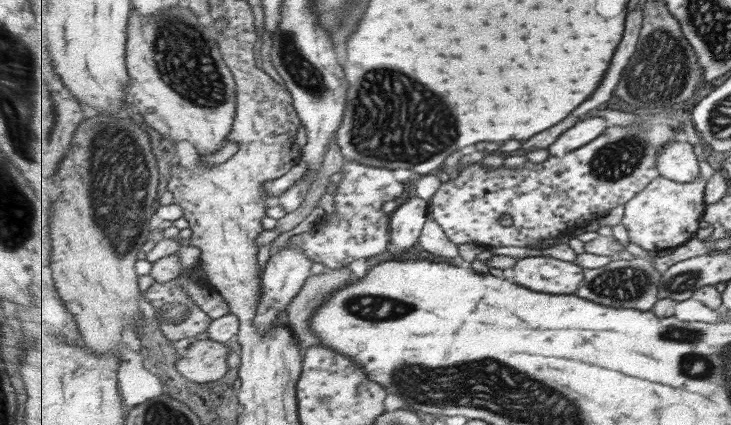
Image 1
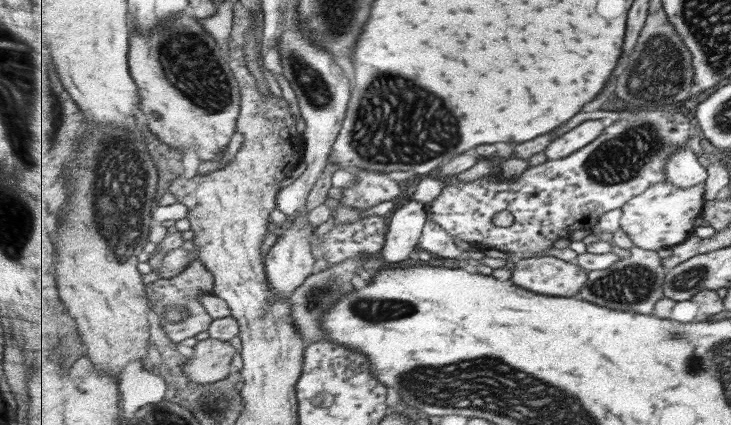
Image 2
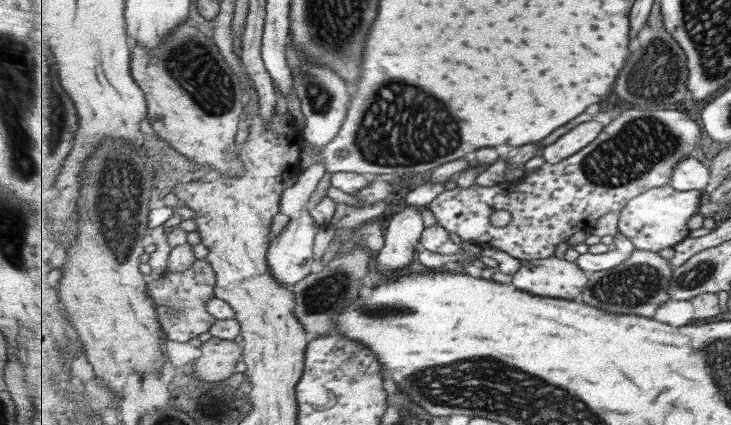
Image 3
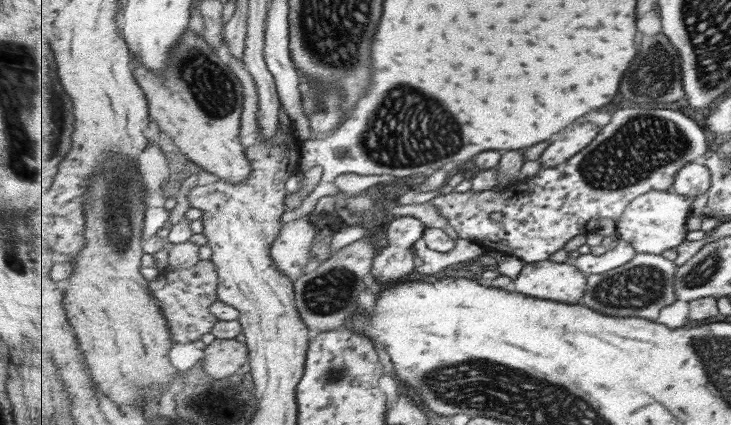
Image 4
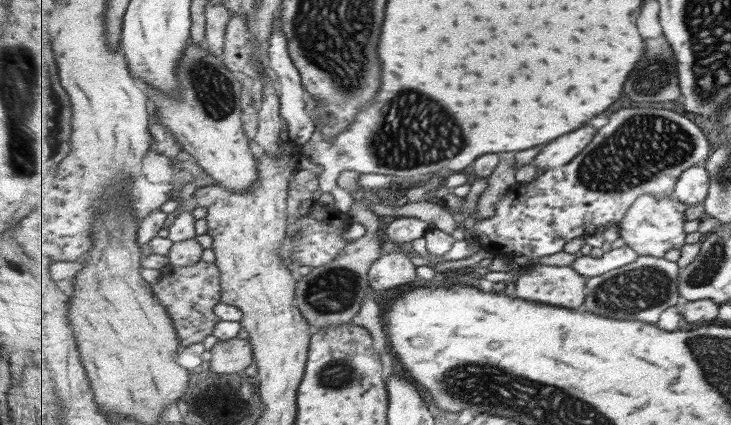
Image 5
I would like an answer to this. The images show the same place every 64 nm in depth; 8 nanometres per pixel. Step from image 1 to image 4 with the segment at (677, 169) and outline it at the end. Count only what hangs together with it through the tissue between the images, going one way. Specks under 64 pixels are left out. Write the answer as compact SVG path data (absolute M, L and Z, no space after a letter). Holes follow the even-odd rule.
M703 161L690 162L684 166L675 177L673 190L676 193L693 197L694 200L707 197L707 192L712 185L712 172L706 167Z

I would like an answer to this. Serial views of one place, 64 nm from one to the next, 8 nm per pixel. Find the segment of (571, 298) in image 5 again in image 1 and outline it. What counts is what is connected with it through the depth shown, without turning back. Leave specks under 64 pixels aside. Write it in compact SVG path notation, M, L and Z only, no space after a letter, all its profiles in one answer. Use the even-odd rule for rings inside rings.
M531 256L518 260L509 278L515 278L515 282L534 292L576 295L586 280L586 271L574 262Z

